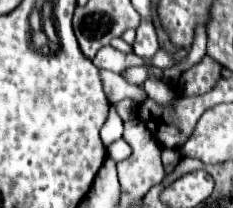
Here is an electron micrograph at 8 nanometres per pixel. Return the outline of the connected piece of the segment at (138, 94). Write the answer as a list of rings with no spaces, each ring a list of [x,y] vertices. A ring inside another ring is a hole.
[[[100,70],[100,78],[102,78],[102,86],[104,92],[108,96],[108,100],[114,104],[122,98],[132,98],[134,102],[142,104],[146,100],[146,92],[142,86],[130,86],[120,74],[108,72],[108,70]]]

